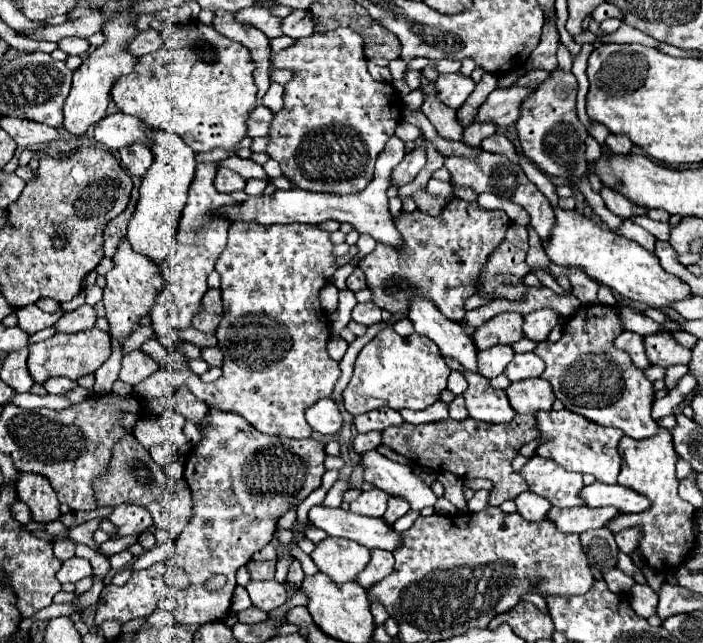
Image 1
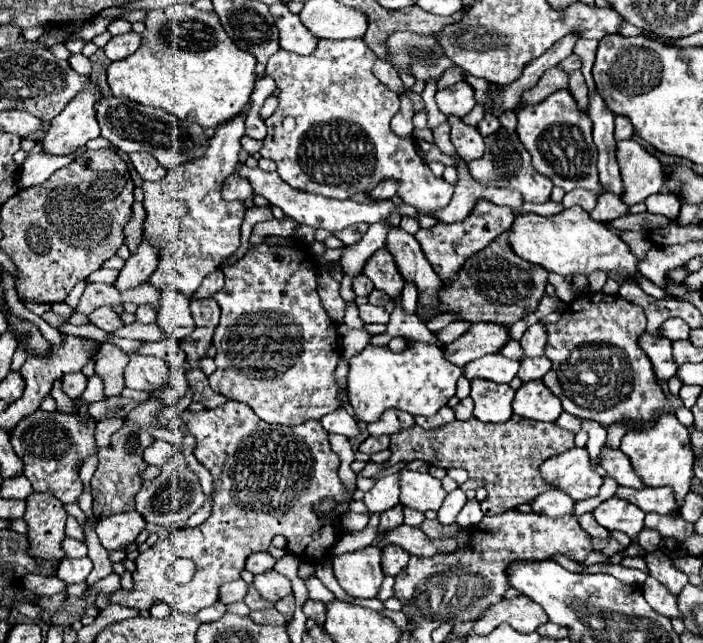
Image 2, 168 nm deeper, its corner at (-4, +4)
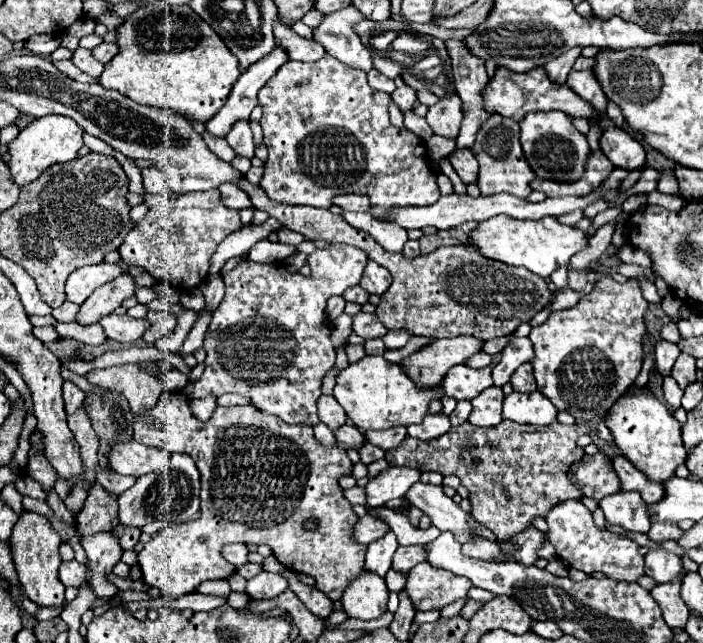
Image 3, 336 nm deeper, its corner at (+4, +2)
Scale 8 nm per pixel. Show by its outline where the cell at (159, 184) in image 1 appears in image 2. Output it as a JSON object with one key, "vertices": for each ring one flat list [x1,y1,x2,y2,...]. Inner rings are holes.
{"vertices":[[143,236,137,252,121,268,115,288,129,290,129,288,135,288,135,286,147,282,151,272,157,268,157,262,159,262,159,248,147,236]]}

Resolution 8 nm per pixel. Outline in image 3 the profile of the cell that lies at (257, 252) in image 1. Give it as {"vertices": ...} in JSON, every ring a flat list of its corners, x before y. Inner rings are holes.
{"vertices":[[329,244,327,248,317,248,313,254,309,254,307,264,311,266,309,278,291,274,281,262,257,264,251,260,239,262,233,272,223,276,227,286,225,298,213,312,213,320,205,334,205,372,195,384,187,384,183,388,191,398,235,392,247,396,259,410,283,418,287,424,315,426,319,422,317,398,321,396,321,380,335,364,335,350,329,338,331,328,325,306,331,296,343,294,347,288,359,284,367,264,367,254,349,244]]}

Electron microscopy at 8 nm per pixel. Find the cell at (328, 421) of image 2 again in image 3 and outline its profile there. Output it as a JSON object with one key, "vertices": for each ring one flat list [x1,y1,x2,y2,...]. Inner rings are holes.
{"vertices":[[349,424,339,428,335,432,335,438,337,438,339,444,349,444,349,448,359,448,359,446,363,446,367,442,365,436,355,426,349,426]]}

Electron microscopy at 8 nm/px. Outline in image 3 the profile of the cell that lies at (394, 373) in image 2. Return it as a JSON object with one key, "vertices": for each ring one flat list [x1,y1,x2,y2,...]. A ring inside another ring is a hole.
{"vertices":[[363,356,359,362,347,366,337,374,333,396,357,428,385,430,393,426,419,424,427,414,429,402,433,398,439,400,439,386,419,392,419,388,413,386,411,378,407,378,405,370,399,364,387,362,383,356]]}

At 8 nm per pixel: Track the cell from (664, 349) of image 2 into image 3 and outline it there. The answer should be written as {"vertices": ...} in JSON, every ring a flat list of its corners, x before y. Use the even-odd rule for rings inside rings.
{"vertices":[[659,340,657,342,657,348,655,348,655,354,657,354,657,360,655,360,655,366,657,370,663,374,663,376,671,376,671,370,673,370,673,364,679,356,679,348,677,344,671,344,667,340]]}

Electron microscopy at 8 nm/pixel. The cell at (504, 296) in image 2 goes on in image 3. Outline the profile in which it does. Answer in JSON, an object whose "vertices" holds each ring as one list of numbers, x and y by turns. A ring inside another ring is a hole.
{"vertices":[[245,178,239,180,237,186,249,194,249,198,257,210,263,210,269,216,275,216,289,230,295,230,309,240,343,242,343,244,357,246,369,256,369,260,375,260,379,266,387,268,393,276,393,284,381,296,381,302,377,304,377,312,375,312,379,322,387,330,407,330,413,336,429,336,429,338,473,336,473,338,485,342,491,338,513,334,519,324,529,322,537,312,541,312,551,302,551,290,547,288,547,282,543,278,535,278,535,274,531,274,529,270,519,270,515,266,503,266,503,262,487,262,487,258,479,258,479,254,475,254,475,250,467,250,465,246,441,246,425,256,417,256,417,258,409,260,401,252,383,250,373,240,373,236,349,226,339,214,333,214,333,212,321,210,321,208,311,208,311,206,289,206,289,204,273,202,271,198,267,198,267,194,261,186,255,186,255,184,247,182]]}

